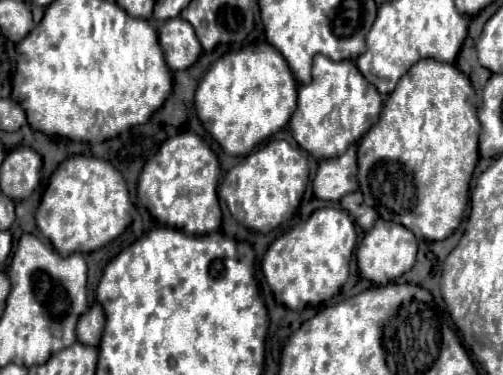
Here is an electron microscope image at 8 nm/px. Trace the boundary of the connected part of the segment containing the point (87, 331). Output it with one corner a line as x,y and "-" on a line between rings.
93,304
85,316
77,322
77,338
83,344
89,346
99,346
101,342
101,332
105,326
105,314
99,304

